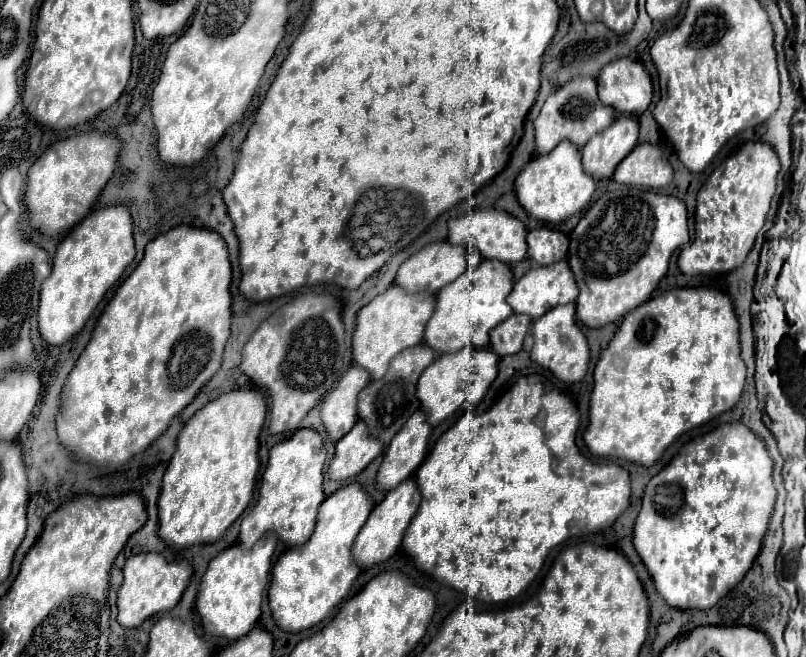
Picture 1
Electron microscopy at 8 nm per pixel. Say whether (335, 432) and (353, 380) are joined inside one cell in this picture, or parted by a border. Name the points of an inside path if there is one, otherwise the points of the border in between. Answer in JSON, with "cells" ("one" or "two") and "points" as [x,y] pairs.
{"cells":"one","points":[[340,405]]}

